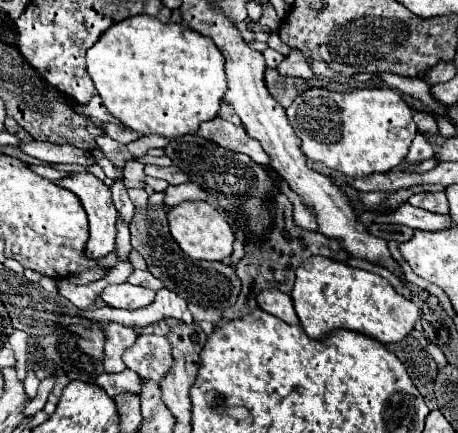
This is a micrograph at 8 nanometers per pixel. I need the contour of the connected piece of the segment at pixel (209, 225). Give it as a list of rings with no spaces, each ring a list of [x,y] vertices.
[[[182,202],[174,208],[168,210],[168,226],[170,234],[176,240],[176,244],[196,260],[224,260],[232,254],[232,244],[234,244],[234,232],[226,220],[226,216],[216,210],[208,202]]]

